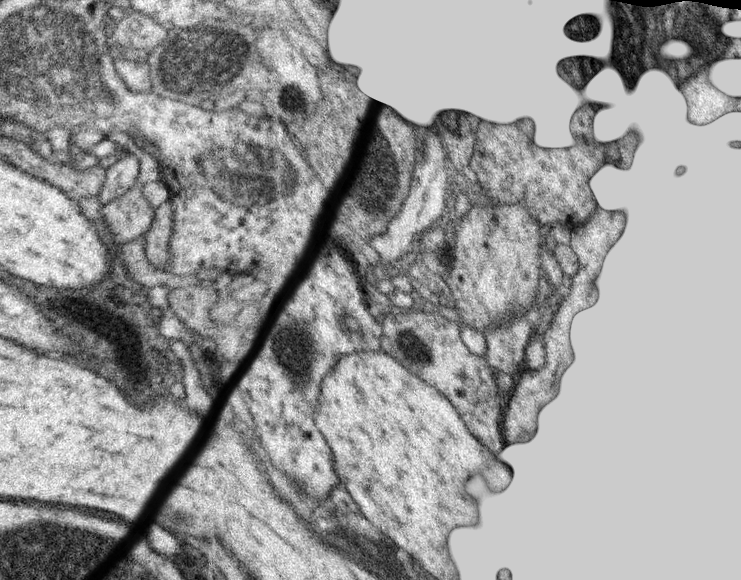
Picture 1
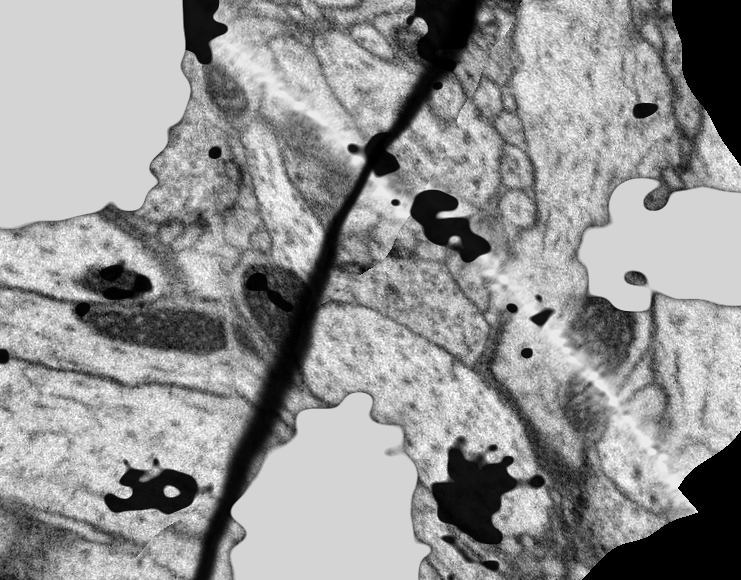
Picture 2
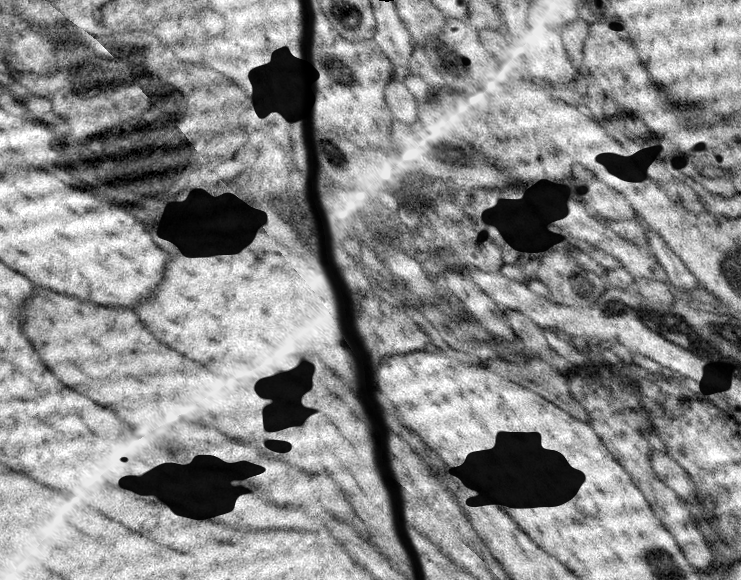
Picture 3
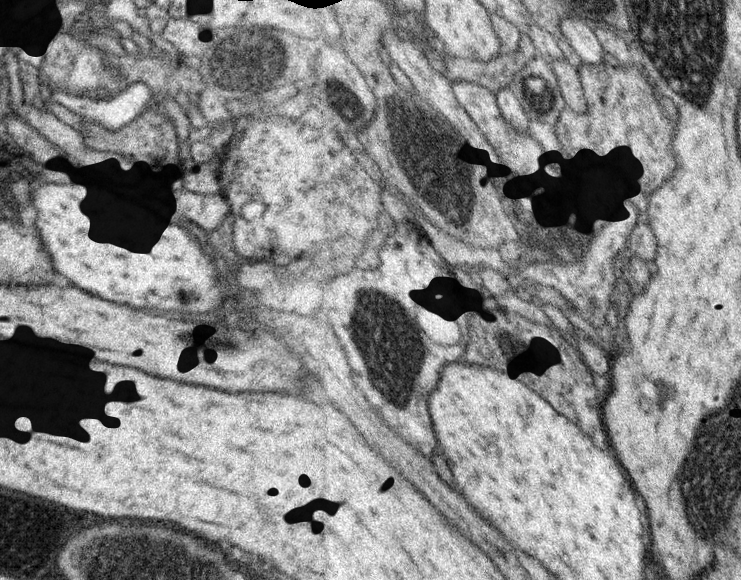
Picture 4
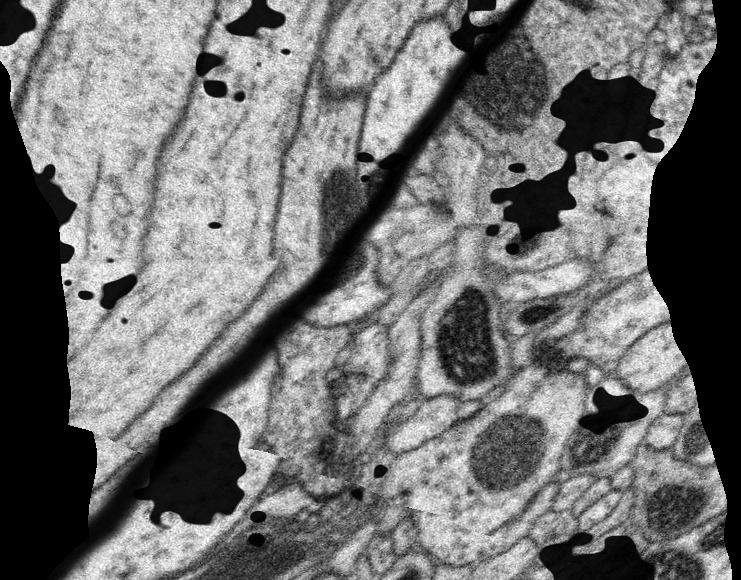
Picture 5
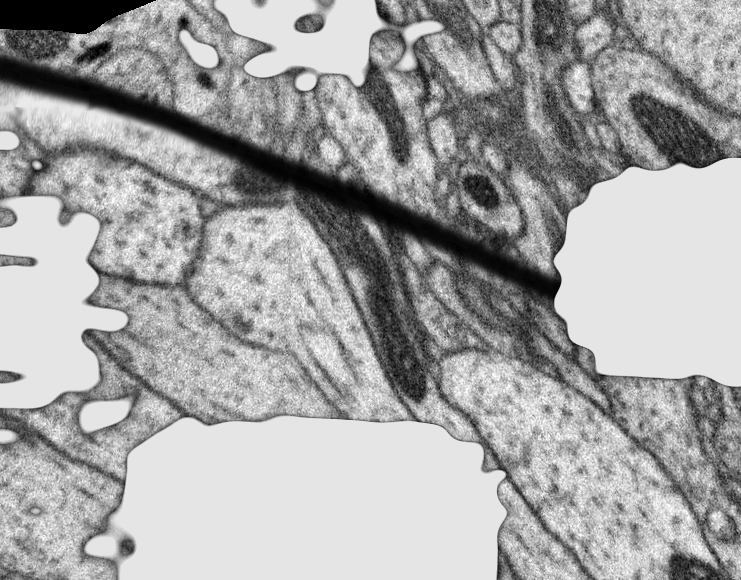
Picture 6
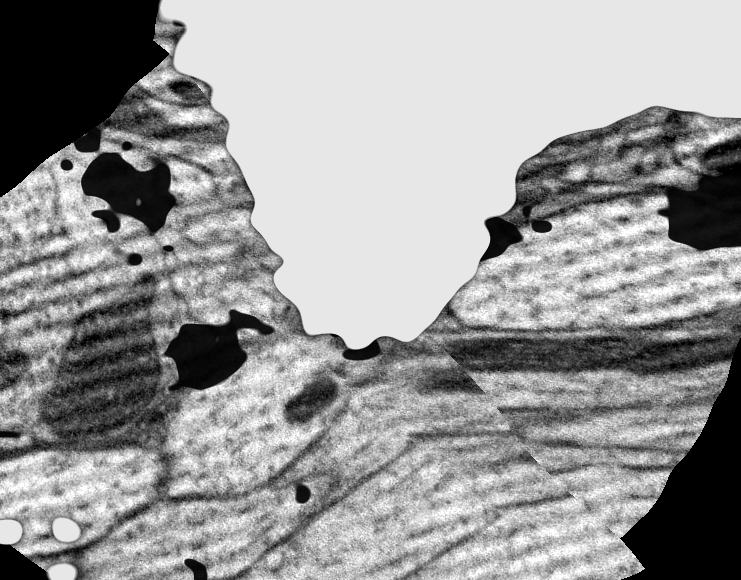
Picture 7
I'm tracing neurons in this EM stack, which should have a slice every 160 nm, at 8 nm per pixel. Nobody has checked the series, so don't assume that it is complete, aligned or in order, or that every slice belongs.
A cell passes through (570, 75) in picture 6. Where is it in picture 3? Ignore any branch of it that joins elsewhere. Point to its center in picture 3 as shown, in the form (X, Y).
(547, 57)

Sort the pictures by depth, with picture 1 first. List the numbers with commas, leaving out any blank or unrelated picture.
1, 4, 2, 5, 7, 3, 6

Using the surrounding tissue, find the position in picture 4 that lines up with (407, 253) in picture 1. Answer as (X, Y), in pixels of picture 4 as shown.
(495, 251)

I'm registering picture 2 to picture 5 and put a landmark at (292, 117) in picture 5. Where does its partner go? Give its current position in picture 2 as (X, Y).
(76, 380)

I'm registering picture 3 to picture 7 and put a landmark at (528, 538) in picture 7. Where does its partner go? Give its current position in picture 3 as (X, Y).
(319, 563)

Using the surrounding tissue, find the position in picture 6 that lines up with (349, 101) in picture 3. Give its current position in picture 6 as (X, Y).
(375, 106)

